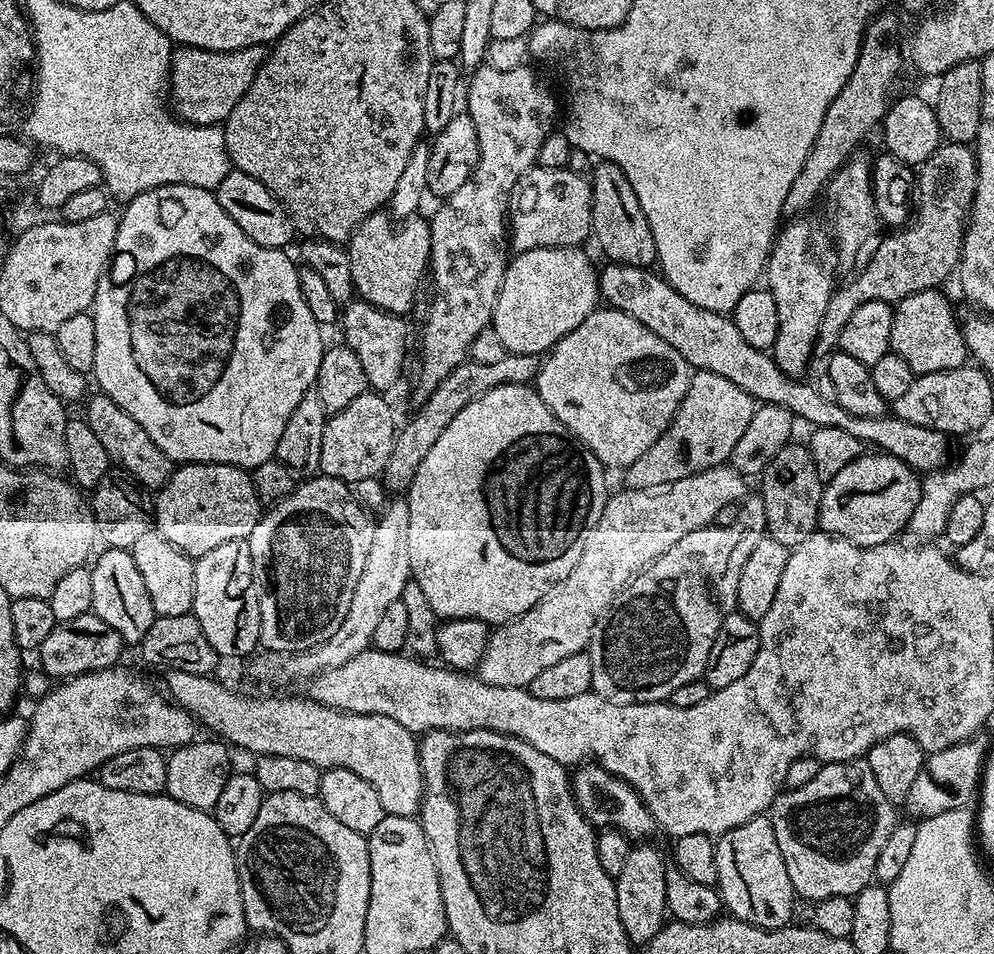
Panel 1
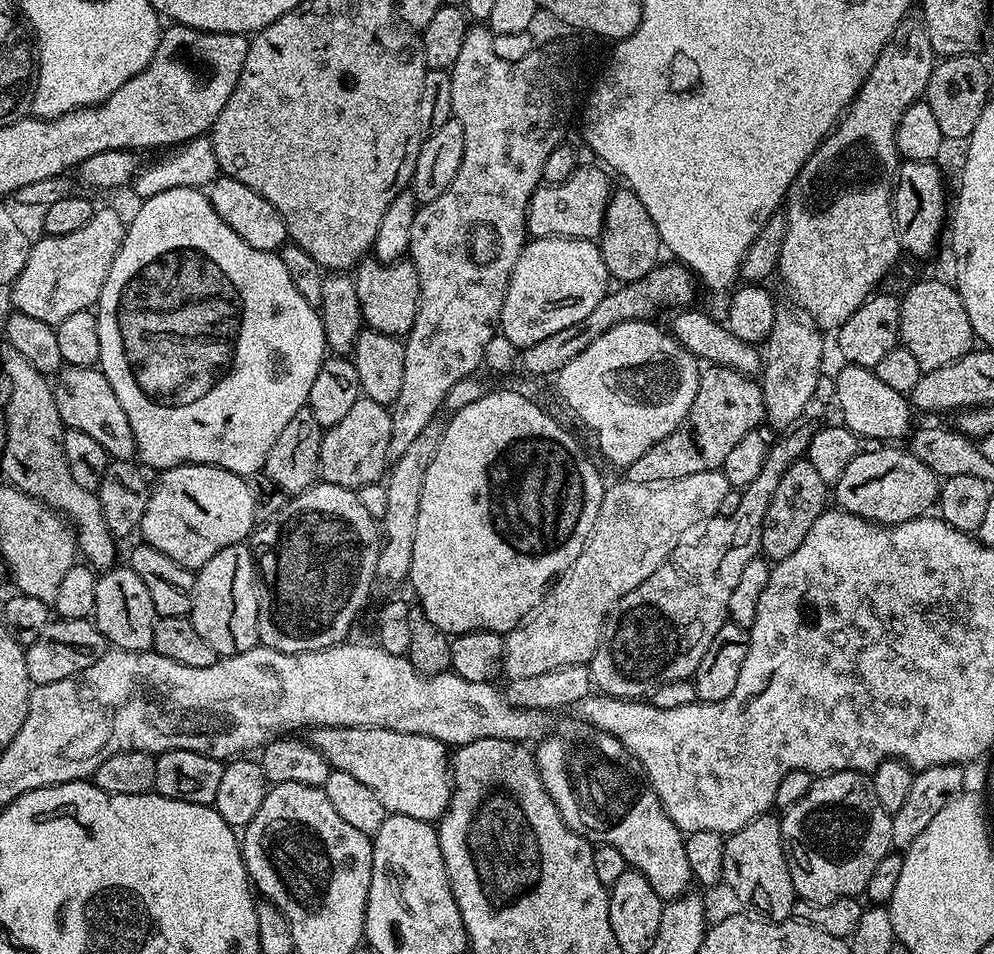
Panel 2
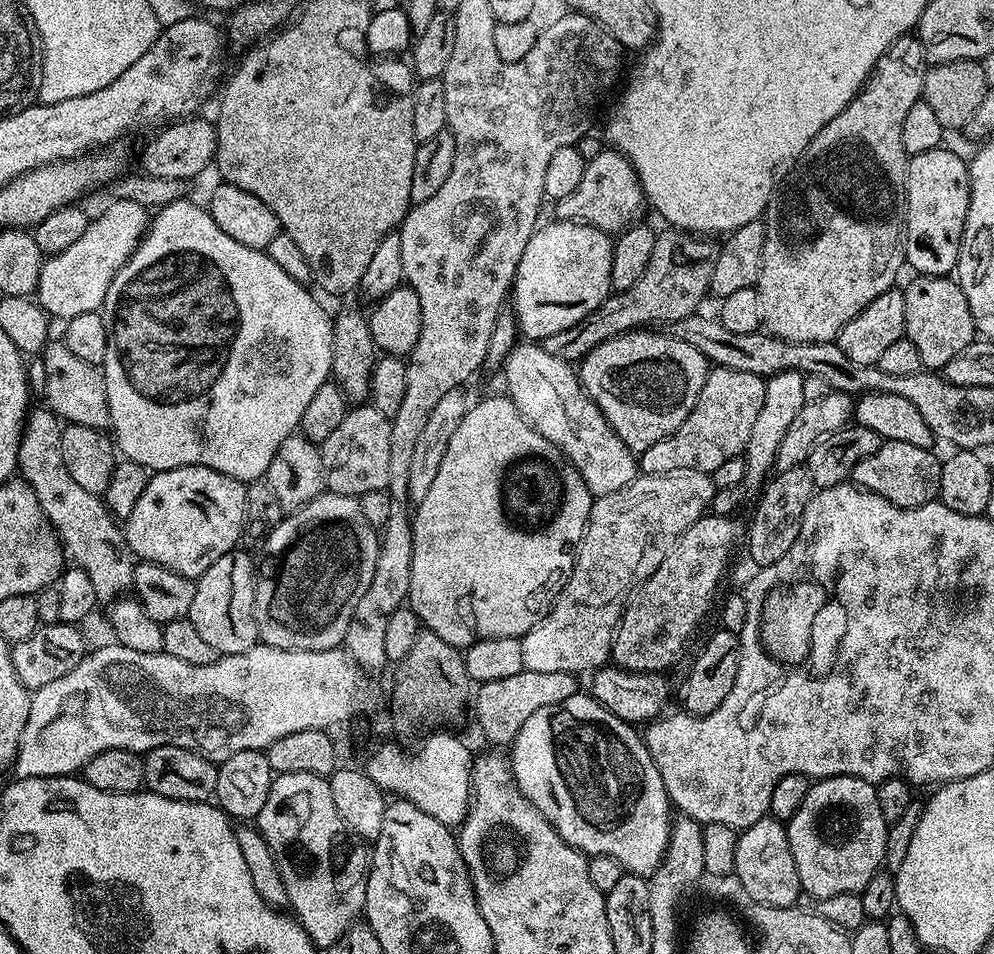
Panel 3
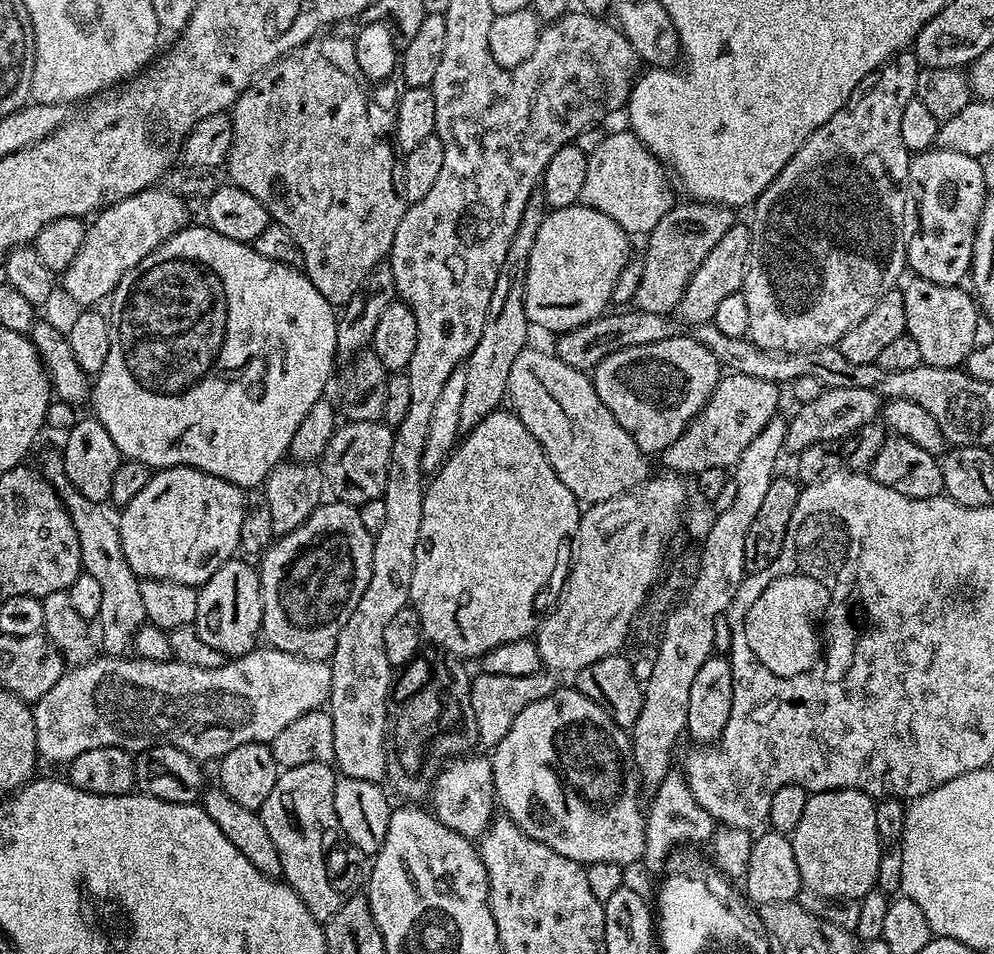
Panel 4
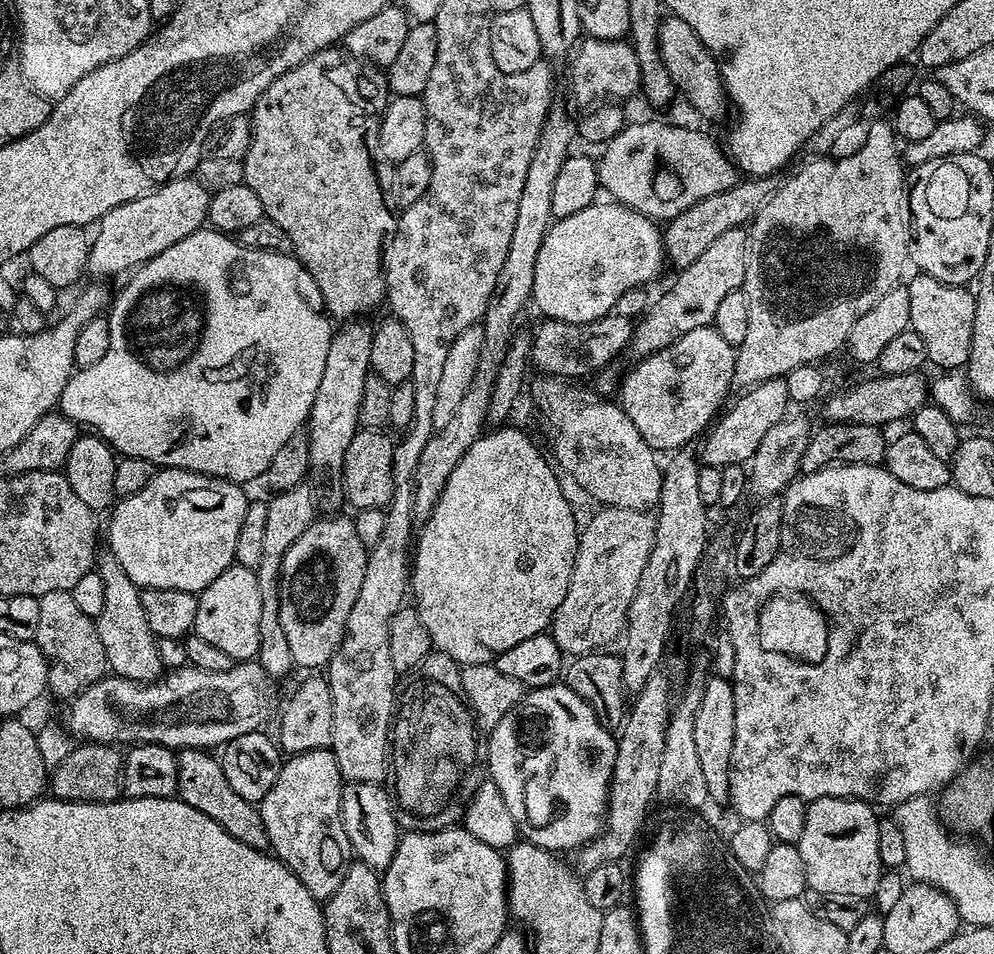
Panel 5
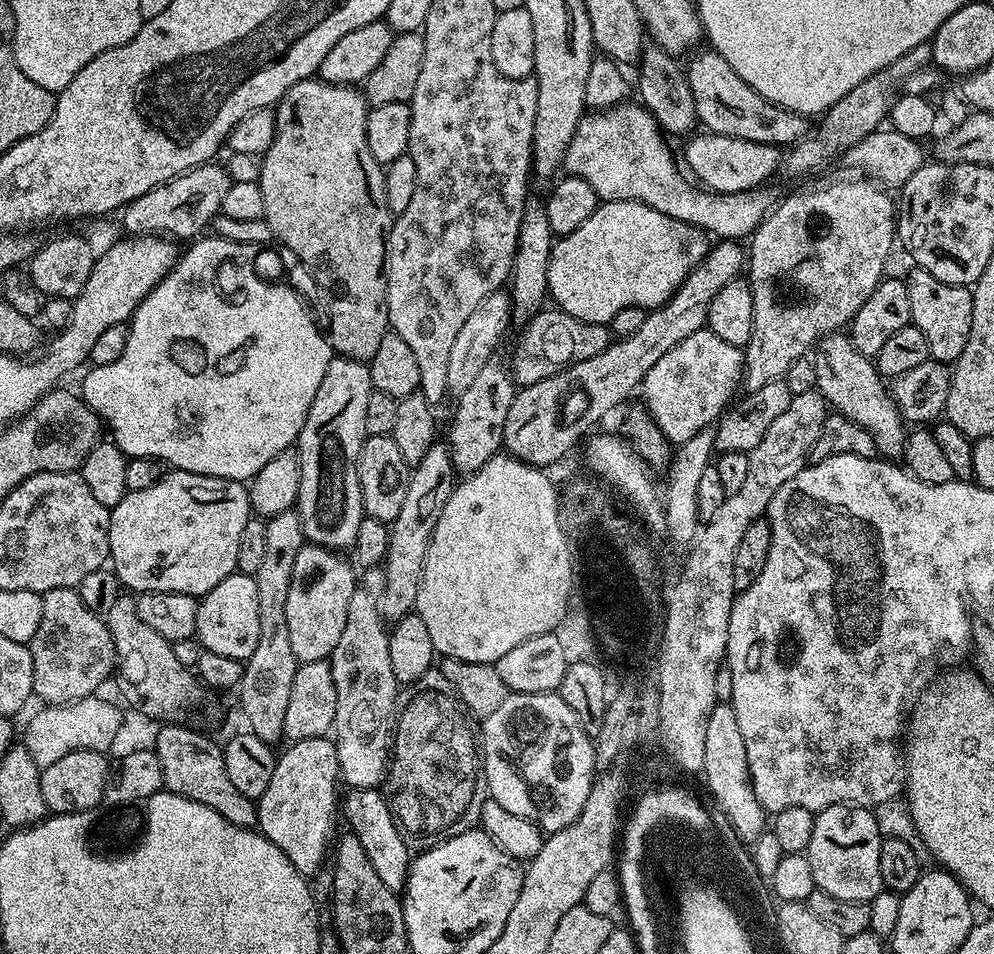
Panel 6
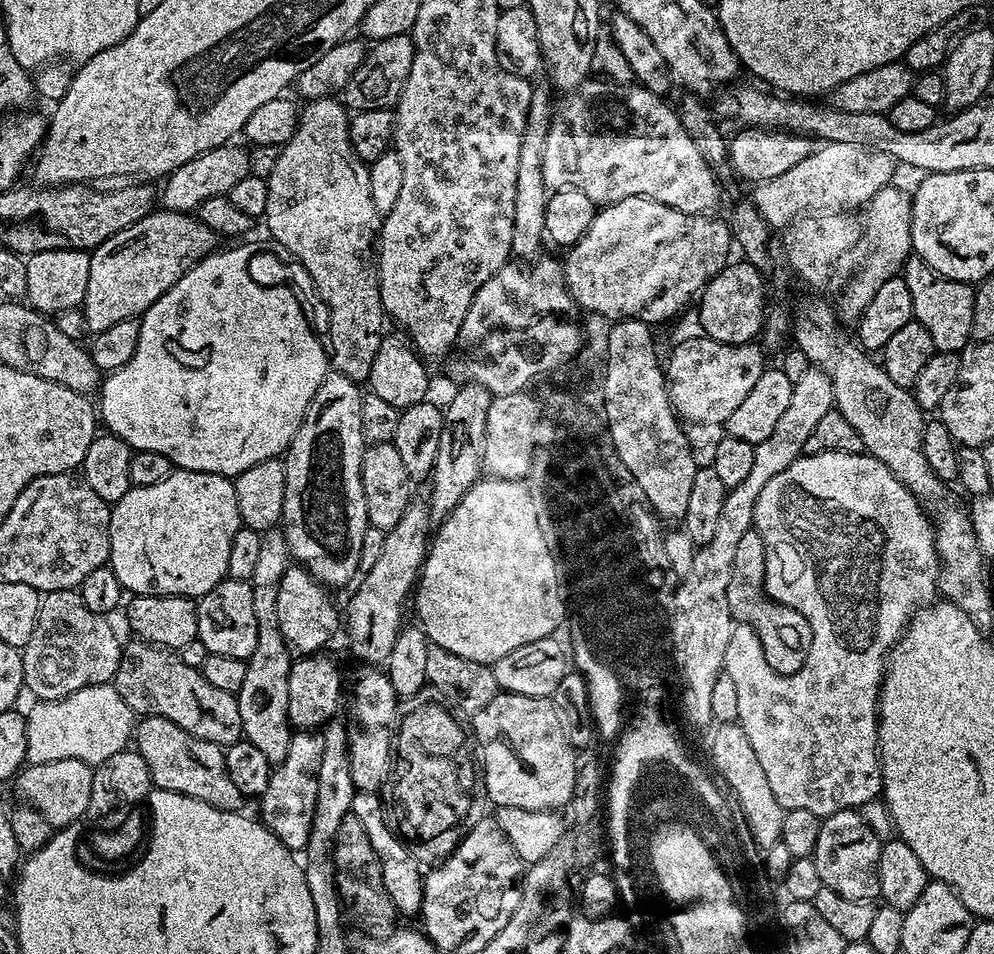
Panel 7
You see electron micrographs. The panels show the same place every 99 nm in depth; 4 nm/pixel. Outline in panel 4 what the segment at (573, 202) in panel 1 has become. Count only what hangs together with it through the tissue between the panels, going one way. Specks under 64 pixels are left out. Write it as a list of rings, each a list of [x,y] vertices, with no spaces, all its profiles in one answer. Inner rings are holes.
[[[609,131],[602,146],[588,153],[586,182],[582,186],[580,203],[606,214],[606,218],[614,218],[614,222],[633,237],[644,238],[674,206],[668,180],[670,176],[665,165],[633,132]]]

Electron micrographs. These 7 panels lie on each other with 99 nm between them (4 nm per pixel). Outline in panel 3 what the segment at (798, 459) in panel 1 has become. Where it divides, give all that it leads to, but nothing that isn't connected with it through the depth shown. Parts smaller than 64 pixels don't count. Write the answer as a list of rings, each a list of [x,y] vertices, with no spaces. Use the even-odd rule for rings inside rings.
[[[803,467],[791,468],[785,472],[776,472],[765,483],[759,493],[760,501],[752,512],[752,521],[746,524],[746,540],[748,536],[748,556],[756,566],[765,568],[778,558],[786,555],[786,550],[794,546],[794,538],[798,538],[798,530],[802,526],[802,514],[806,514],[806,506],[810,502],[814,485]]]

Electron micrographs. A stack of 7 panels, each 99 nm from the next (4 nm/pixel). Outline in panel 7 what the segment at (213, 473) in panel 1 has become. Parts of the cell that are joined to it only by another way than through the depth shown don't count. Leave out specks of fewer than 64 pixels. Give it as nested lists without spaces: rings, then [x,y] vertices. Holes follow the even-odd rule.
[[[174,470],[154,486],[129,488],[117,504],[111,505],[110,567],[125,593],[138,596],[187,596],[199,598],[218,586],[228,575],[226,561],[234,534],[242,527],[238,514],[236,485],[229,477],[209,472]]]

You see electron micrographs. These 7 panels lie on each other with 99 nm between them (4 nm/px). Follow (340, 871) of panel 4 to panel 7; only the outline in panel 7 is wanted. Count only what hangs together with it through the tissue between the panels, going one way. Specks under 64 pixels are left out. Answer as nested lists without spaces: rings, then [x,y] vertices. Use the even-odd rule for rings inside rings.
[[[296,730],[290,738],[286,758],[272,769],[272,777],[264,795],[259,797],[259,815],[265,828],[274,833],[282,843],[293,850],[308,847],[311,826],[314,822],[314,802],[318,799],[316,775],[322,766],[323,735],[316,730]]]

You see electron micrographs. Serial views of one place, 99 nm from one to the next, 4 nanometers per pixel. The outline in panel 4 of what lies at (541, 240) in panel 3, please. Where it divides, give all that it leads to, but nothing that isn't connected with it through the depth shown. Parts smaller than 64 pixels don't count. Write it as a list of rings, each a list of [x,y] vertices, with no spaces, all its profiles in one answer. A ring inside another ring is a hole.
[[[585,204],[551,209],[545,215],[542,226],[538,226],[538,238],[534,238],[534,246],[530,250],[524,287],[524,305],[529,325],[536,327],[537,324],[552,332],[551,334],[559,334],[605,315],[606,309],[612,304],[614,282],[618,282],[622,266],[626,266],[633,255],[628,240],[630,241],[629,233],[624,232],[622,226],[614,222],[614,218],[606,218],[606,214],[587,208]]]

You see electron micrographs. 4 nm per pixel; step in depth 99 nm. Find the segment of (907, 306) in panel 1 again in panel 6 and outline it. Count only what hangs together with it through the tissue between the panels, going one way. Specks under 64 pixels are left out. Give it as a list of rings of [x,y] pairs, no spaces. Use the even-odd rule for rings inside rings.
[[[913,267],[912,273],[906,276],[904,285],[906,294],[910,294],[910,314],[912,323],[922,330],[931,359],[941,360],[949,366],[966,350],[966,338],[970,338],[972,321],[972,290],[963,284],[947,284],[925,268]]]

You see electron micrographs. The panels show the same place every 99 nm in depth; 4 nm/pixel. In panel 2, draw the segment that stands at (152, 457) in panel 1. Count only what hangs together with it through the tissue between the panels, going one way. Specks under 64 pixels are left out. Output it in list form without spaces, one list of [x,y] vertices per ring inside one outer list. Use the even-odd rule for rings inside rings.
[[[73,364],[61,367],[54,377],[52,393],[65,428],[82,430],[82,434],[94,438],[94,442],[99,442],[112,460],[131,461],[137,455],[130,418],[126,418],[126,410],[122,410],[122,402],[118,402],[114,386],[106,382],[99,367],[87,368]]]

